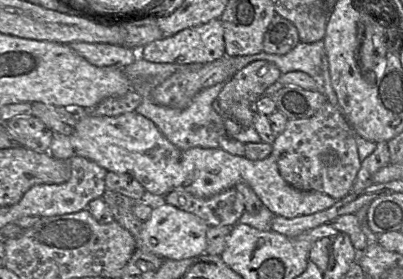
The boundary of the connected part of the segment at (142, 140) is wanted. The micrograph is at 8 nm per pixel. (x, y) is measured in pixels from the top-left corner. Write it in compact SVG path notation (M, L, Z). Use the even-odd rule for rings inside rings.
M136 111L117 117L77 113L79 118L74 132L71 135L55 132L49 153L60 160L84 157L107 172L129 174L144 187L146 194L164 197L173 190L183 189L194 196L209 198L244 183L255 192L263 206L274 215L285 218L311 215L330 208L336 202L324 193L300 191L290 186L280 175L273 155L263 160L250 160L220 148L195 147L183 151L173 145L150 119Z

